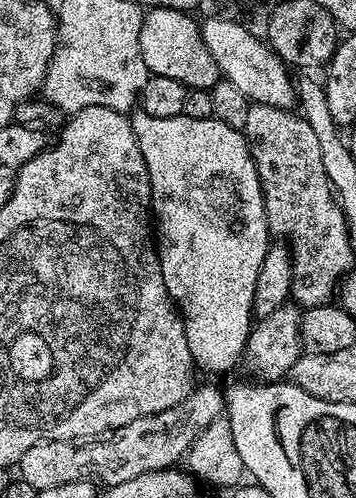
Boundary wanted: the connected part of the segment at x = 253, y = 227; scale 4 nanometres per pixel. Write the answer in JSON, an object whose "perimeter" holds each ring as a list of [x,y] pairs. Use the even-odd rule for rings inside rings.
{"perimeter":[[[138,109],[133,112],[130,119],[132,129],[138,138],[140,153],[144,157],[144,165],[148,169],[150,178],[150,202],[152,204],[152,215],[156,220],[156,239],[160,244],[160,269],[164,273],[164,285],[168,293],[178,304],[178,310],[186,326],[188,337],[188,349],[192,353],[195,364],[206,371],[230,371],[237,363],[240,356],[246,350],[246,342],[250,337],[252,320],[254,319],[254,286],[256,285],[256,273],[260,273],[260,265],[264,265],[266,249],[272,242],[272,236],[266,227],[266,210],[264,209],[264,197],[260,177],[256,173],[256,165],[250,156],[250,150],[246,144],[245,134],[237,127],[229,127],[224,121],[213,117],[197,119],[181,114],[176,117],[152,117],[147,111]]]}

